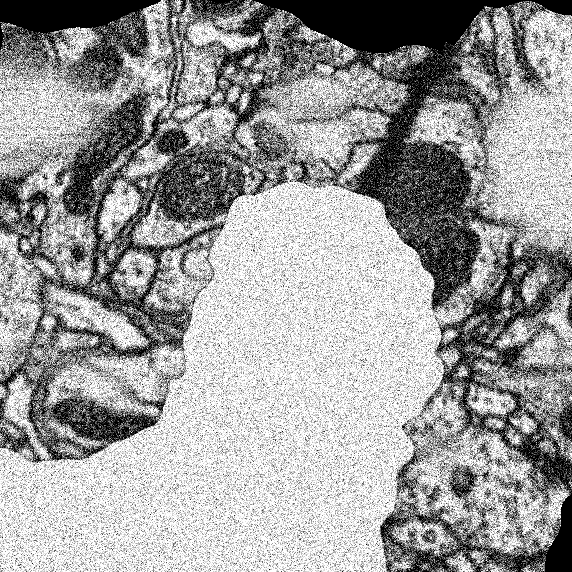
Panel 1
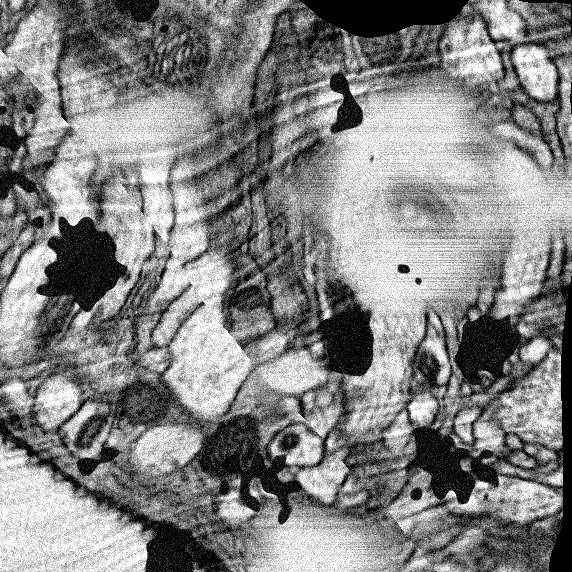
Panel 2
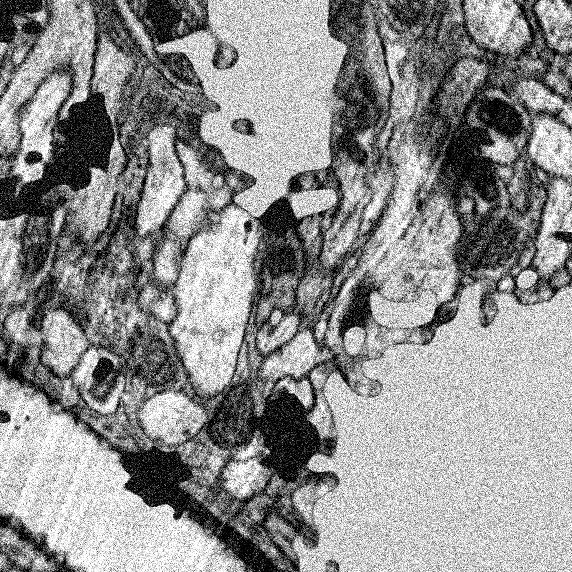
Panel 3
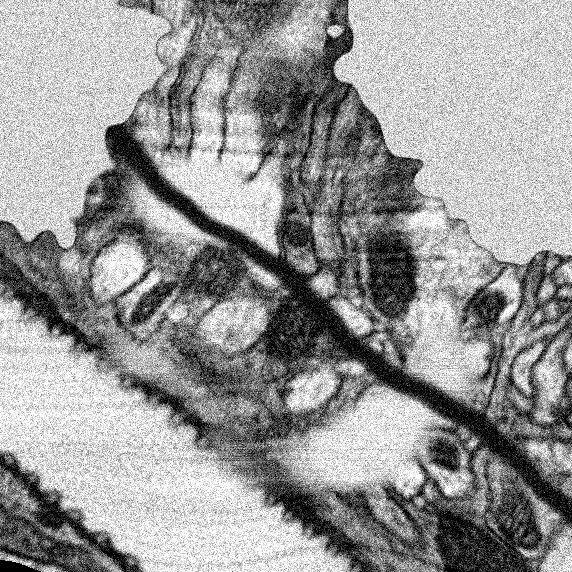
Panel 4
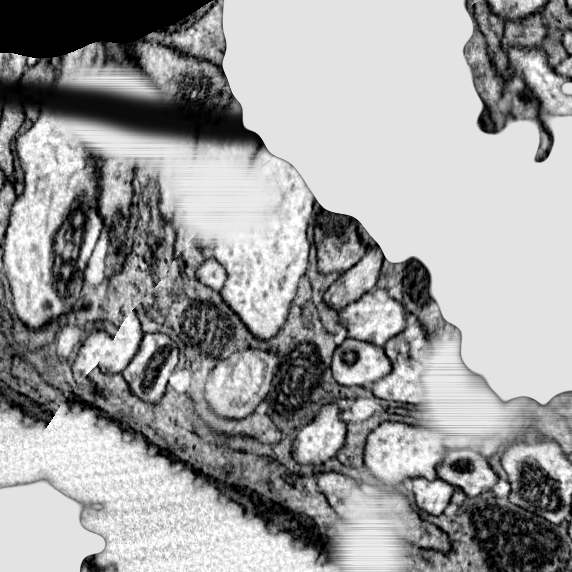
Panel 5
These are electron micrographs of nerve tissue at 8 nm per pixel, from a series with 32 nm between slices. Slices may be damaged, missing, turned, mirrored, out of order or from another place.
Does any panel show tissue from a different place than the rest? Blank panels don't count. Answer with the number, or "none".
1

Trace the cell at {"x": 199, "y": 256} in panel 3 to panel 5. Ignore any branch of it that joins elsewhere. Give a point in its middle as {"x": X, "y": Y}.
{"x": 263, "y": 243}

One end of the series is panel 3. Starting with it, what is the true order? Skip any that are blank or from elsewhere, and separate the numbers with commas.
3, 2, 4, 5

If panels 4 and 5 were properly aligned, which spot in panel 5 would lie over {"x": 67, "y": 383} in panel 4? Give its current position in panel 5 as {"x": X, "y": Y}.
{"x": 101, "y": 454}

